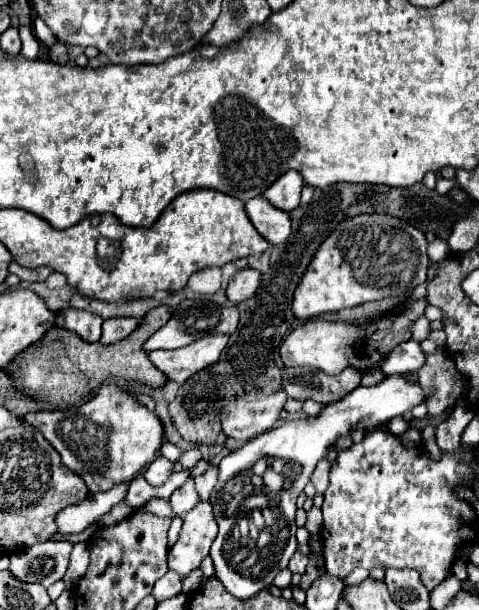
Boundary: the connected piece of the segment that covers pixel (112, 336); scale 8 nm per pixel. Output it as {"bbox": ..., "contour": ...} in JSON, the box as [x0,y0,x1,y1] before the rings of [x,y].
{"bbox":[101,318,137,344],"contour":[[[109,318],[103,322],[103,336],[101,342],[103,344],[113,344],[123,340],[125,336],[129,336],[135,328],[137,328],[137,320],[135,318]]]}

